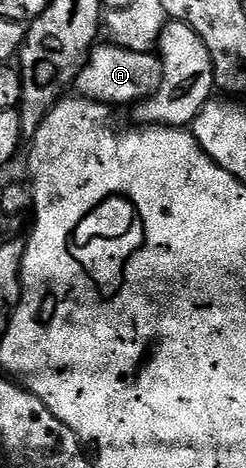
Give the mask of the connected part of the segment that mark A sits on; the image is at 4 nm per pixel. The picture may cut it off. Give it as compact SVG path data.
M113 44L102 45L95 45L91 49L88 61L78 71L77 93L83 98L93 98L96 102L113 104L115 107L129 107L151 98L162 82L162 62L159 55L154 52L123 50L121 46Z

